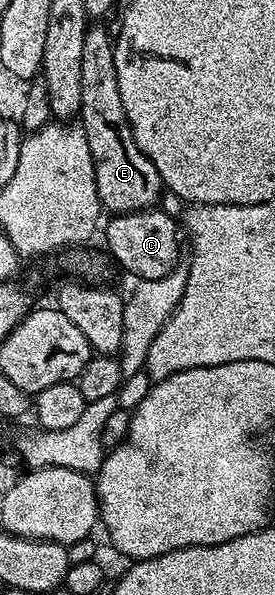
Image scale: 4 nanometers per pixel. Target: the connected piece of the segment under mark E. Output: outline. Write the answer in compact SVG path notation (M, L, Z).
M94 22L84 34L84 50L80 54L80 127L87 136L88 147L95 164L96 190L99 192L101 207L110 214L124 212L144 212L159 203L158 195L164 192L164 185L156 166L136 146L128 114L124 114L124 102L120 98L120 82L116 82L116 58L114 57L114 40L105 23Z

